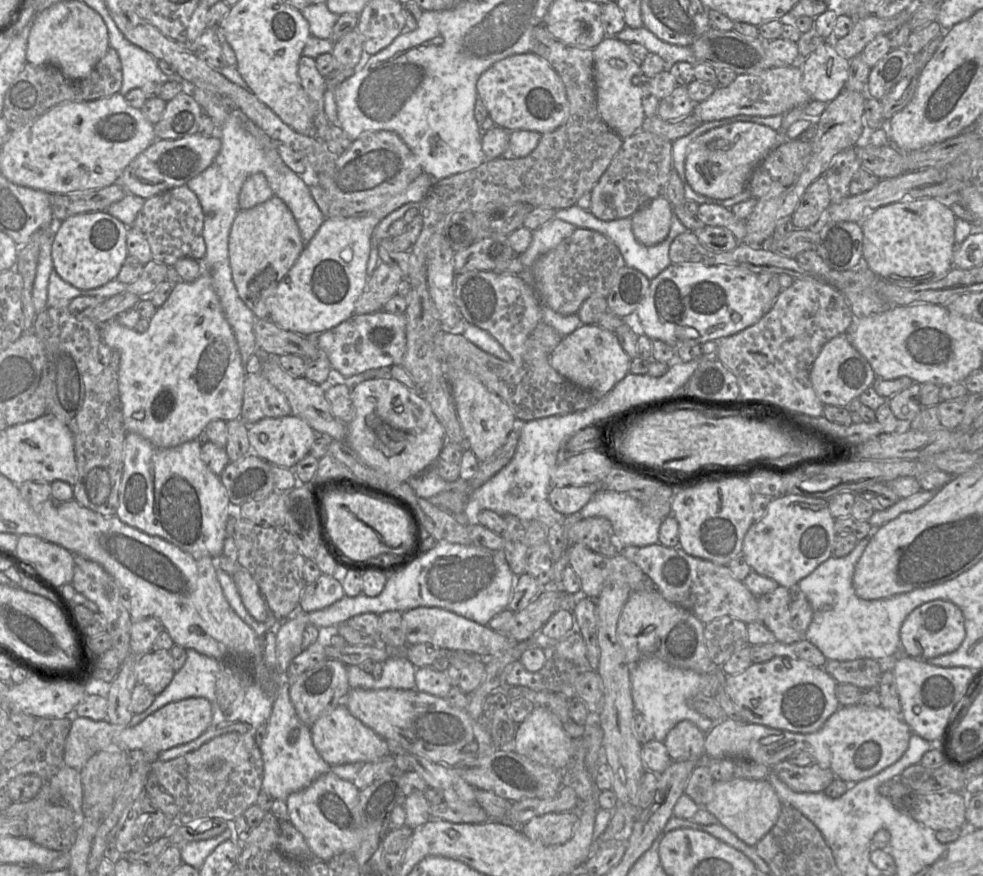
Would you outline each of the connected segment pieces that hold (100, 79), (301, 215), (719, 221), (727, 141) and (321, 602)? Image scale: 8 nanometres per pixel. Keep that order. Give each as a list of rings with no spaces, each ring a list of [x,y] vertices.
[[[109,48],[84,79],[67,78],[57,67],[27,63],[4,96],[2,116],[10,130],[30,124],[56,105],[73,101],[93,101],[118,93],[122,86],[122,66],[116,50]]]
[[[238,108],[231,109],[231,115],[218,129],[221,148],[214,162],[186,186],[199,199],[203,213],[204,226],[201,233],[206,254],[201,261],[203,271],[210,274],[213,288],[219,297],[226,320],[235,335],[244,364],[257,351],[253,331],[256,317],[242,301],[233,283],[229,263],[228,242],[233,221],[240,210],[239,194],[245,180],[252,174],[262,173],[275,197],[281,199],[290,209],[298,225],[304,243],[309,242],[326,217],[323,215],[307,184],[307,177],[297,175],[281,159],[277,142],[272,140],[260,127],[248,119]]]
[[[700,204],[696,217],[706,226],[730,230],[739,243],[744,243],[747,234],[745,221],[737,218],[729,208],[714,204]]]
[[[739,121],[711,129],[691,142],[685,159],[685,176],[688,184],[698,194],[711,199],[725,200],[741,193],[754,169],[769,152],[779,146],[778,131],[762,124]]]
[[[321,574],[314,582],[306,584],[299,601],[299,610],[312,612],[323,609],[345,596],[342,584],[333,576]]]

